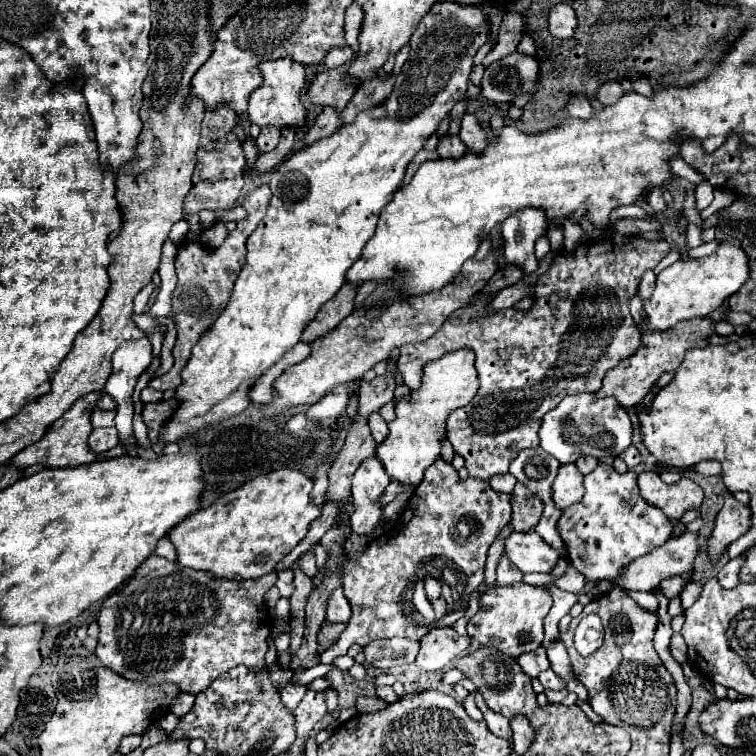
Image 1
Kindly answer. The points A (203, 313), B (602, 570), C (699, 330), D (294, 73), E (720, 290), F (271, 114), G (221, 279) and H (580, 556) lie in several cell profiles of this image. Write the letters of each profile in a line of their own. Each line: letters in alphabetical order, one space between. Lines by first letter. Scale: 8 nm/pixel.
A G
B H
C
D F
E

